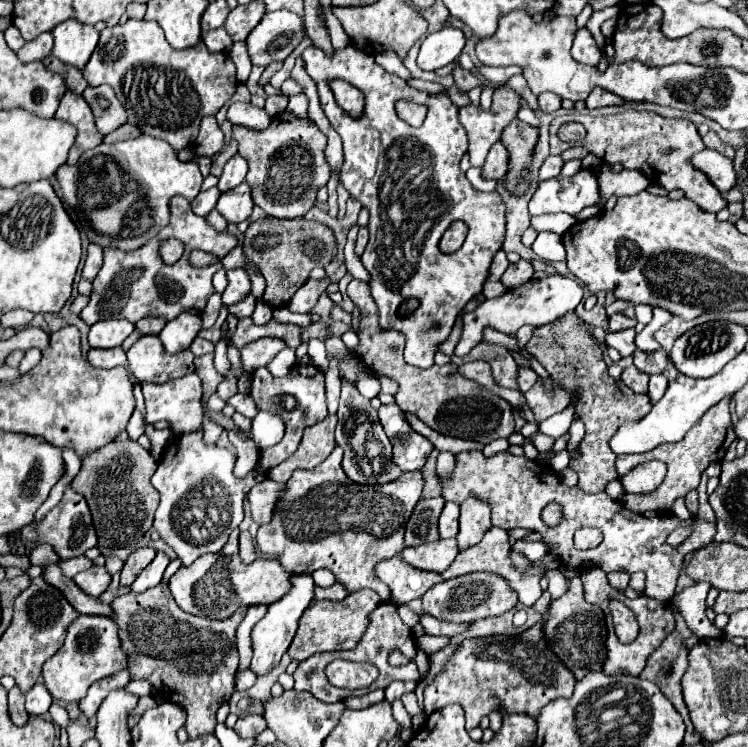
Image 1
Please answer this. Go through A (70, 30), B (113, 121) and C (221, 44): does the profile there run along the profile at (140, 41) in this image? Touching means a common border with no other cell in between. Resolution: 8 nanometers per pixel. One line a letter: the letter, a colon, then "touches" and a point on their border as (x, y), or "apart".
A: touches (93, 51)
B: touches (115, 97)
C: touches (212, 51)

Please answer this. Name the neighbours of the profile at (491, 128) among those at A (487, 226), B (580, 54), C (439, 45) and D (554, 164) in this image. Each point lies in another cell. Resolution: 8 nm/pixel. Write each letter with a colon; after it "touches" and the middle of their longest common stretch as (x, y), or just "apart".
A: touches (464, 128)
B: apart
C: apart
D: apart

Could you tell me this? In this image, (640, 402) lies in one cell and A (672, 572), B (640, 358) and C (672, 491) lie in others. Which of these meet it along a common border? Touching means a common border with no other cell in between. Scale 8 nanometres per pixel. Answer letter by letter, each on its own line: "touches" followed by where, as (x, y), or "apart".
A: touches (589, 493)
B: apart
C: touches (615, 466)

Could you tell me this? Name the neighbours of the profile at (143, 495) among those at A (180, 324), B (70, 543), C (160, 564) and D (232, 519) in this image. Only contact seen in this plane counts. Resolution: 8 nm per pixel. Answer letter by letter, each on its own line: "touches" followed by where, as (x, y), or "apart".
A: apart
B: touches (89, 511)
C: apart
D: touches (157, 491)

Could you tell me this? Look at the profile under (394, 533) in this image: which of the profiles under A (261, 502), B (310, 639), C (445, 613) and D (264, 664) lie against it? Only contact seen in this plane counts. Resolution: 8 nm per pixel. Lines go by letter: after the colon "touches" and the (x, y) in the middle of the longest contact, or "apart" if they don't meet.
A: touches (275, 508)
B: touches (369, 589)
C: apart
D: touches (300, 573)

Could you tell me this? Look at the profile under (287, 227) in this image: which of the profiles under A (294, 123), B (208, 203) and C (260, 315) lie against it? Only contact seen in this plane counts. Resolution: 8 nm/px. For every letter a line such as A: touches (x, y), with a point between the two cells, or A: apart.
A: touches (285, 218)
B: apart
C: touches (267, 303)

